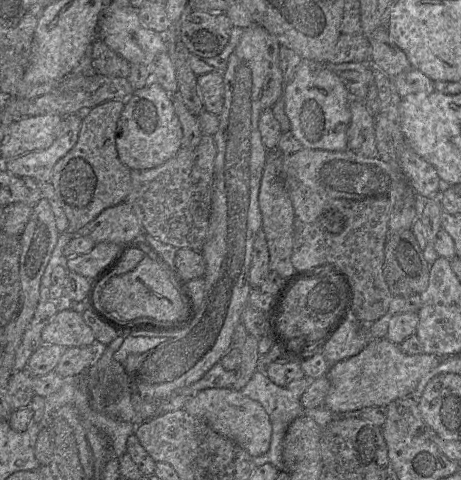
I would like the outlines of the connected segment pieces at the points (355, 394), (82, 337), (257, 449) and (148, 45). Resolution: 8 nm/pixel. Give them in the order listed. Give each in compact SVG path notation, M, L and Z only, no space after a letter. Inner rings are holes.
M386 337L370 339L356 355L331 364L326 377L330 387L323 406L335 413L360 411L366 407L387 406L392 401L409 397L420 379L439 365L442 358L436 355L408 355L399 345Z
M62 306L43 328L41 343L69 348L93 346L96 340L82 313L70 306Z
M232 387L201 390L186 401L183 409L204 420L214 431L238 444L252 457L263 455L270 447L272 427L267 412L259 402L239 390Z
M107 5L99 19L97 39L102 40L128 63L141 63L150 67L159 53L167 51L167 46L163 34L142 25L137 11L131 6Z

